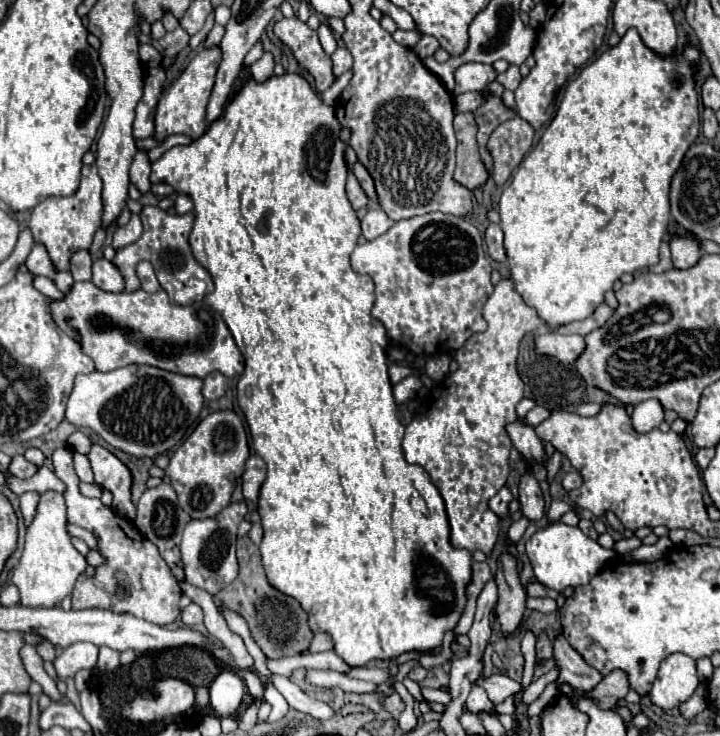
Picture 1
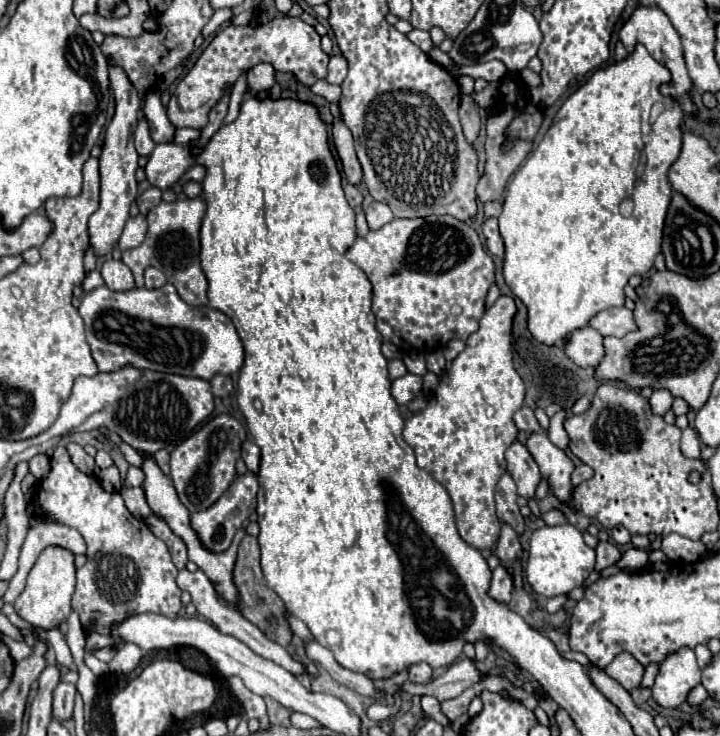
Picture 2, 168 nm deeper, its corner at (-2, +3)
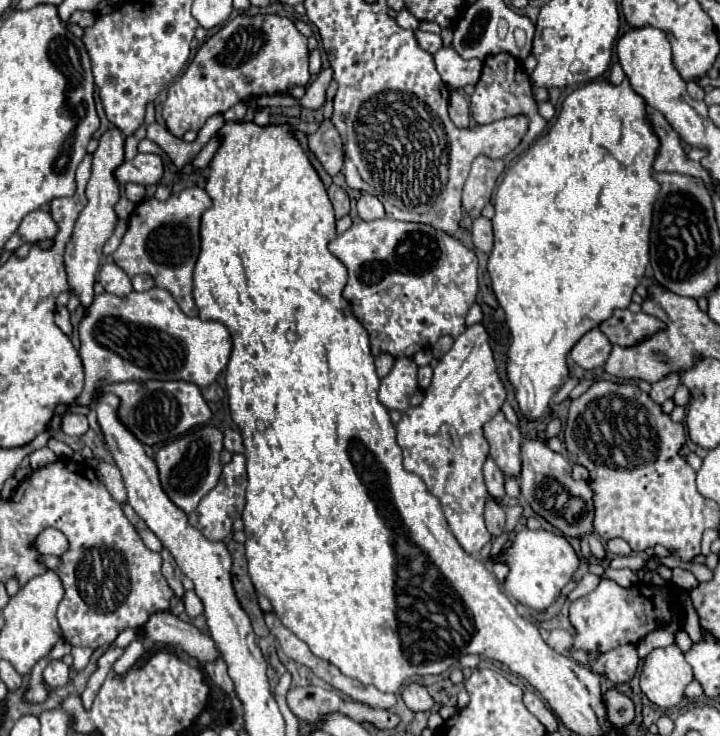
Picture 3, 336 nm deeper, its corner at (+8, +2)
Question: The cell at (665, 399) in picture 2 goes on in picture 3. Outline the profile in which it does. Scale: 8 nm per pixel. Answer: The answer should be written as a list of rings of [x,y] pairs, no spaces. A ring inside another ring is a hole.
[[[671,374],[669,378],[663,378],[663,380],[659,380],[659,382],[655,382],[653,386],[651,386],[651,390],[649,390],[649,396],[651,396],[651,400],[653,402],[657,402],[657,404],[663,404],[667,398],[671,398],[673,396],[673,392],[675,392],[675,388],[679,386],[679,376],[677,374]]]

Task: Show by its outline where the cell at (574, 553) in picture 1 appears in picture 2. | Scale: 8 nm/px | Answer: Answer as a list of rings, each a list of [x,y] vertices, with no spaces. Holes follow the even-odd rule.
[[[569,523],[557,527],[541,527],[531,535],[531,547],[525,567],[525,579],[531,585],[533,593],[543,597],[565,595],[571,589],[585,583],[589,573],[595,569],[595,551],[585,545],[583,535]]]

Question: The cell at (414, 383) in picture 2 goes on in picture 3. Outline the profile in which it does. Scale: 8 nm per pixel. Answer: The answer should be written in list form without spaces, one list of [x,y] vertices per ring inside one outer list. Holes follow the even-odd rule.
[[[397,358],[393,370],[381,380],[379,402],[387,410],[403,412],[417,390],[417,366],[411,358]]]

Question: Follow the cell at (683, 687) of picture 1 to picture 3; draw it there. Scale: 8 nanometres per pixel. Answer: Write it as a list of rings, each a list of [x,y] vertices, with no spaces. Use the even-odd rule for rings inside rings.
[[[675,644],[655,648],[643,662],[641,690],[659,708],[677,706],[691,680],[693,670]]]

